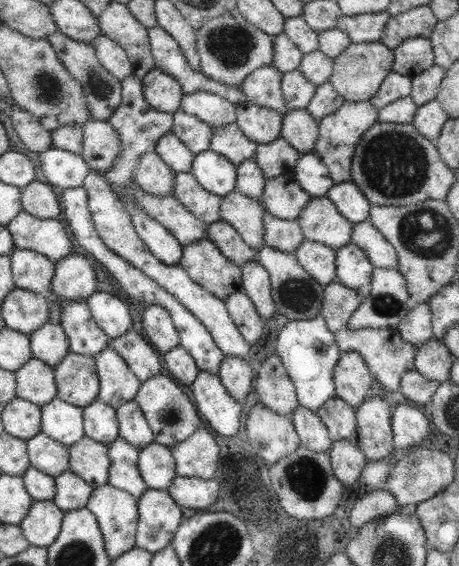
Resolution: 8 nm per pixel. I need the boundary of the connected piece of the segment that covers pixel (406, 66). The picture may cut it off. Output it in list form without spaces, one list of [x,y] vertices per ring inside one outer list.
[[[408,38],[403,43],[397,44],[397,47],[392,49],[392,53],[395,55],[392,71],[410,78],[434,64],[430,41],[425,38]]]

